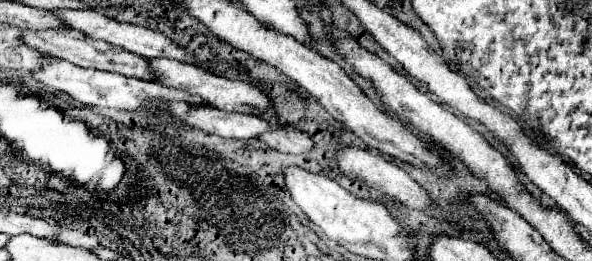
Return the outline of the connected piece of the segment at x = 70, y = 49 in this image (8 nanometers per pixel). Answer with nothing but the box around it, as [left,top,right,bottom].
[22,29,158,81]

